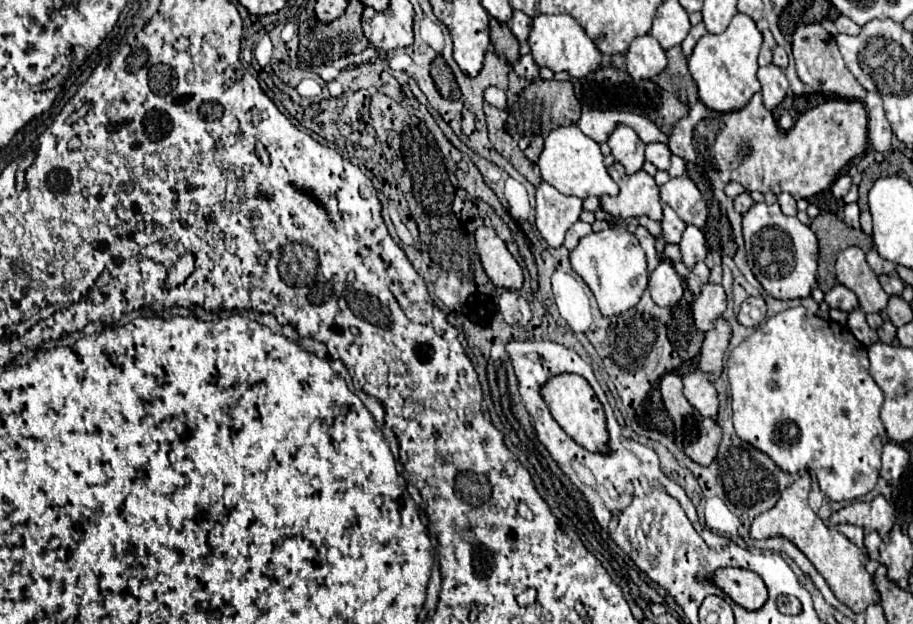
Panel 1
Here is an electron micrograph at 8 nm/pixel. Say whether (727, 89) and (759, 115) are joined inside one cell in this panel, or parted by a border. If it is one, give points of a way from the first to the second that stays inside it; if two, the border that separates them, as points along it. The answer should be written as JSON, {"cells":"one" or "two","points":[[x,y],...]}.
{"cells":"two","points":[[700,101],[709,110],[713,110],[713,112],[728,114],[745,108],[751,101],[751,98],[761,91]]}

